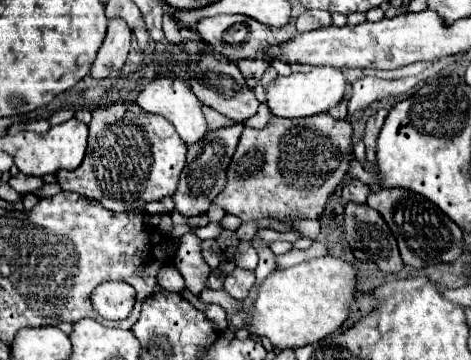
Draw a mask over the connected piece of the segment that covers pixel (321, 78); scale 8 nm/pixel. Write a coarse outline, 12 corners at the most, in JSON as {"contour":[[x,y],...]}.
{"contour":[[314,65],[268,87],[276,117],[310,117],[346,95],[344,69]]}

